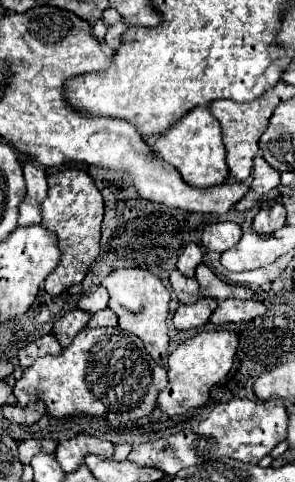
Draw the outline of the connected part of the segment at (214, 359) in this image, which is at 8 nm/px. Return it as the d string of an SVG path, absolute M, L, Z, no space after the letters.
M229 330L199 332L193 338L181 342L167 360L169 384L159 394L161 410L167 416L179 416L191 408L201 408L209 400L209 390L231 370L237 350L237 334Z

